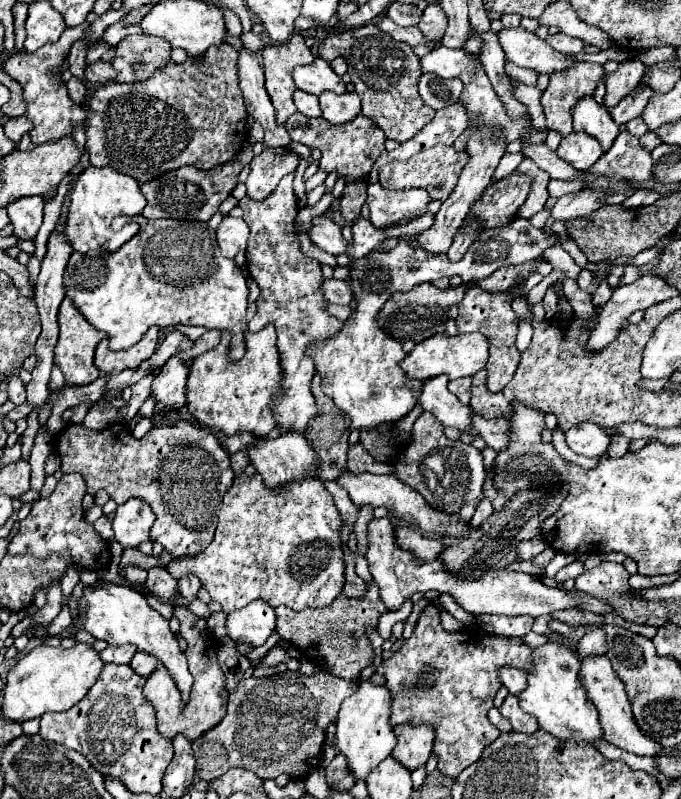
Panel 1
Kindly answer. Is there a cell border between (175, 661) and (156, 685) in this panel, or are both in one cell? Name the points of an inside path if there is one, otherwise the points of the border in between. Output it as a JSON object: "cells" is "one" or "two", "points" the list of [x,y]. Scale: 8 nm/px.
{"cells":"two","points":[[159,664],[162,664],[169,671],[169,674],[172,675],[183,697]]}

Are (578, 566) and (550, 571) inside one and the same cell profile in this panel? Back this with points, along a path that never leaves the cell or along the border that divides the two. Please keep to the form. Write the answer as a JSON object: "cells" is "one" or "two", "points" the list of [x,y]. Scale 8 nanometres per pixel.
{"cells":"two","points":[[554,579],[556,573],[558,573],[558,571],[562,569],[562,567],[570,565],[570,563],[574,563],[574,561],[576,561],[577,558]]}

